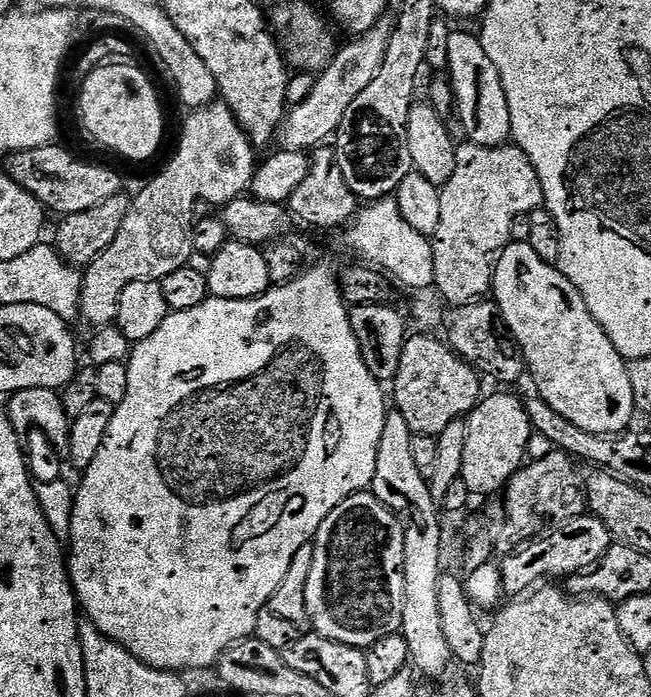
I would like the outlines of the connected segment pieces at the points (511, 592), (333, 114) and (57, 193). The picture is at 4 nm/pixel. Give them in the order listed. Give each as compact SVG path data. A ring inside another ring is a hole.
M581 514L575 516L573 520L565 520L559 528L551 529L547 534L515 549L511 554L503 557L504 561L499 561L500 587L503 595L508 598L520 598L533 591L541 582L548 582L551 576L579 576L593 568L596 563L604 557L606 550L613 543L610 530L596 516L591 514Z
M391 19L379 20L369 32L363 32L349 39L352 41L345 48L343 45L337 51L328 63L328 67L316 76L316 85L314 90L310 90L310 98L306 98L306 102L295 105L287 113L282 125L283 147L287 151L315 150L335 137L346 110L350 110L350 102L354 102L354 98L358 98L358 94L362 94L362 90L366 90L366 86L370 86L370 82L378 78L378 70L382 70L382 58L386 58L393 27Z
M56 142L43 144L30 150L13 152L7 157L8 176L14 178L14 182L26 189L39 204L43 204L49 213L60 212L61 217L78 214L106 202L106 198L121 195L120 176L114 169L104 164L87 164L58 145Z

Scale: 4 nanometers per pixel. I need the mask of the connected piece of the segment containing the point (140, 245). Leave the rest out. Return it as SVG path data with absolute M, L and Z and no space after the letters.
M213 102L187 115L172 161L136 197L131 197L118 238L83 269L78 316L93 324L93 329L109 327L115 321L118 298L130 282L159 282L166 274L189 267L188 259L194 256L192 234L199 200L223 206L251 189L258 156L228 105Z

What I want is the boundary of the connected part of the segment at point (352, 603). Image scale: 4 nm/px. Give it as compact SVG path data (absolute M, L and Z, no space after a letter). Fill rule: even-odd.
M371 491L356 492L346 498L322 522L314 541L314 566L306 582L306 610L311 631L342 642L346 646L367 648L401 631L406 582L404 581L404 535L402 522Z

